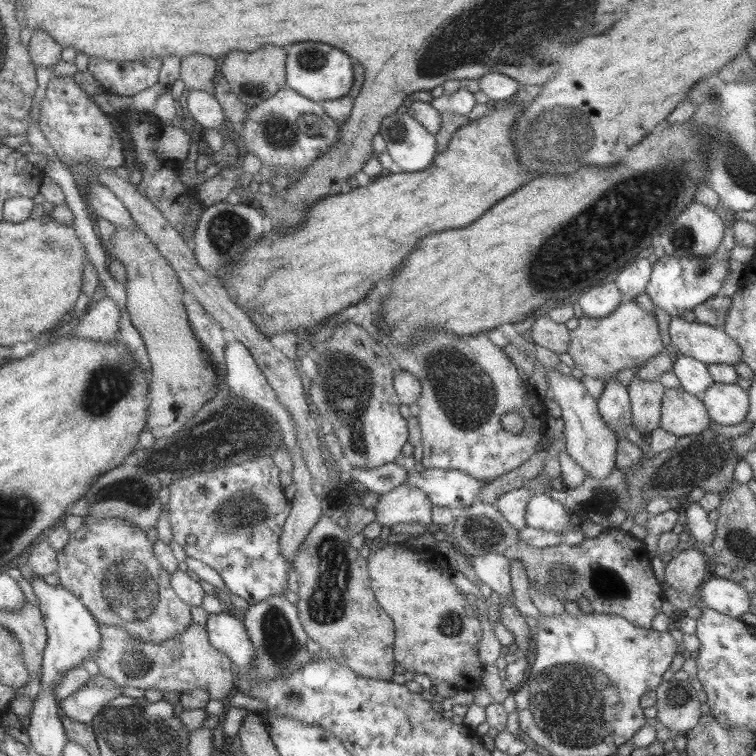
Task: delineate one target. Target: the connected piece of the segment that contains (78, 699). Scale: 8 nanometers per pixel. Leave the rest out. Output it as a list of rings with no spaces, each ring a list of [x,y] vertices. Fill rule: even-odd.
[[[101,674],[91,675],[77,692],[58,701],[60,712],[69,719],[90,724],[93,716],[122,690],[123,687]]]

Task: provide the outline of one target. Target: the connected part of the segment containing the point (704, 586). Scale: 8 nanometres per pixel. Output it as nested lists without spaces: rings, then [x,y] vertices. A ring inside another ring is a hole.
[[[708,575],[701,584],[696,598],[703,600],[707,608],[737,619],[748,612],[751,604],[751,598],[743,586],[712,575]]]

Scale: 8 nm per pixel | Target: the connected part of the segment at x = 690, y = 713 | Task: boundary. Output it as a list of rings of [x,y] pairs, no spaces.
[[[669,675],[654,688],[655,719],[674,734],[687,732],[697,724],[699,711],[697,692],[688,679],[675,680]]]

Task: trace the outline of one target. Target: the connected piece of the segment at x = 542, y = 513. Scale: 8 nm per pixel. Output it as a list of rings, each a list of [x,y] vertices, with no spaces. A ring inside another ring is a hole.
[[[533,492],[525,506],[525,524],[529,528],[545,532],[566,533],[569,531],[569,510],[551,499],[548,494]]]

